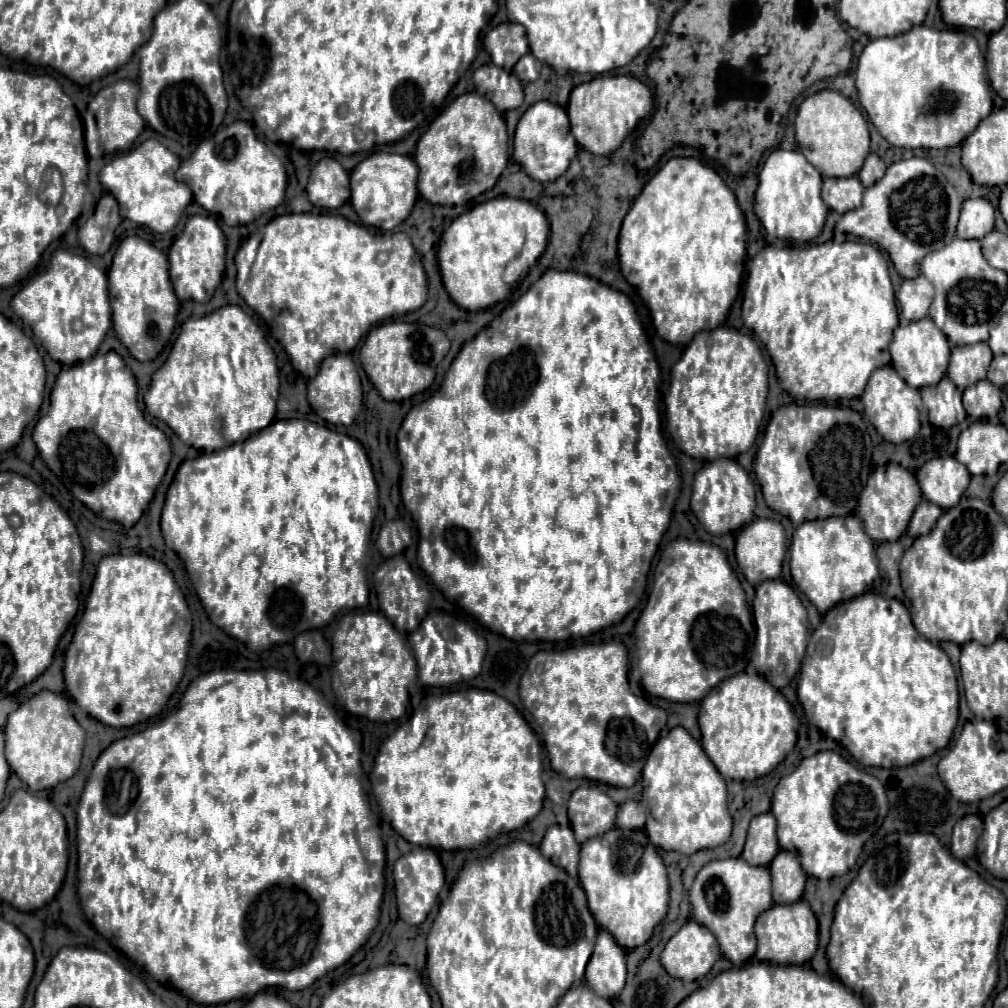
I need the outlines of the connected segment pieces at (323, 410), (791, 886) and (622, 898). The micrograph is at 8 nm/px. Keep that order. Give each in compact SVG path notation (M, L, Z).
M330 355L322 361L322 367L314 379L308 381L308 401L314 411L328 423L350 425L362 407L362 387L358 371L348 355Z
M782 849L770 863L770 873L774 903L794 903L802 897L806 873L802 871L800 861L792 853Z
M612 829L596 839L588 839L580 849L578 875L596 923L612 931L624 949L644 945L668 911L666 867L642 831Z

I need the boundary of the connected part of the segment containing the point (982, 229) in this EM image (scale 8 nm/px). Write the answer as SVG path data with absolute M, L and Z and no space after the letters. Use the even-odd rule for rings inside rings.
M966 199L960 211L956 235L962 239L982 239L994 229L994 207L986 199Z

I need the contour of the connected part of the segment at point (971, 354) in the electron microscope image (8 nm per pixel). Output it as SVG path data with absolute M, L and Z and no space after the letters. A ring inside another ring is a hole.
M988 343L954 347L948 363L948 377L956 383L958 389L966 389L976 381L986 379L990 361L992 361L992 351Z

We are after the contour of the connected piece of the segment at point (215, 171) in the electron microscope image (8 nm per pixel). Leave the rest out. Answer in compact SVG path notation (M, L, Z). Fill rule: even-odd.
M234 121L200 142L196 151L182 161L176 179L192 189L196 203L218 215L226 225L246 225L258 215L278 207L286 189L282 161L254 135L252 125L246 121Z

